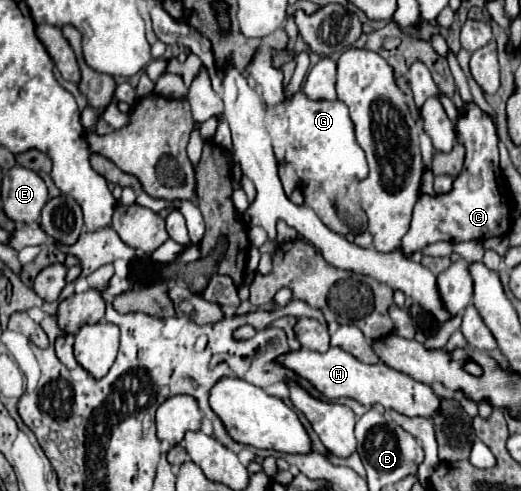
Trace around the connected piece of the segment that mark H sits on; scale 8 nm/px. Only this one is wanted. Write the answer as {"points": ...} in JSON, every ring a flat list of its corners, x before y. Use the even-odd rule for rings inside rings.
{"points":[[330,347,326,353,318,353,318,351,310,351,310,349,290,351,290,353,284,353,282,357,278,357,278,365,286,367,286,369,294,371,298,377,310,381,318,393,322,393,324,397,328,397,332,401,340,399,340,397,350,397,366,407,380,403,386,409,392,407,394,411,408,415,408,417,434,417,440,409,440,399,428,385,414,381,412,377,408,377,396,369,390,369,384,363,376,363,376,365,362,363,338,347]]}

